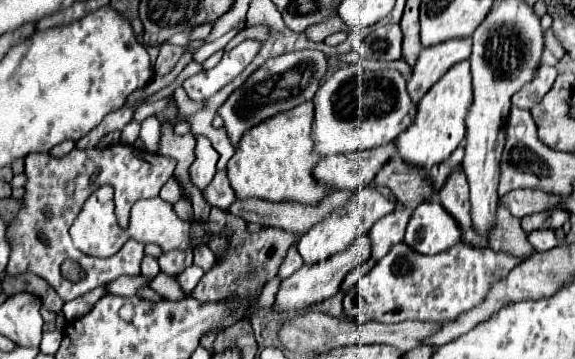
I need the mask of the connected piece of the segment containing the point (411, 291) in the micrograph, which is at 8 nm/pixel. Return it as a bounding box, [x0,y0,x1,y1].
[343,242,519,322]

